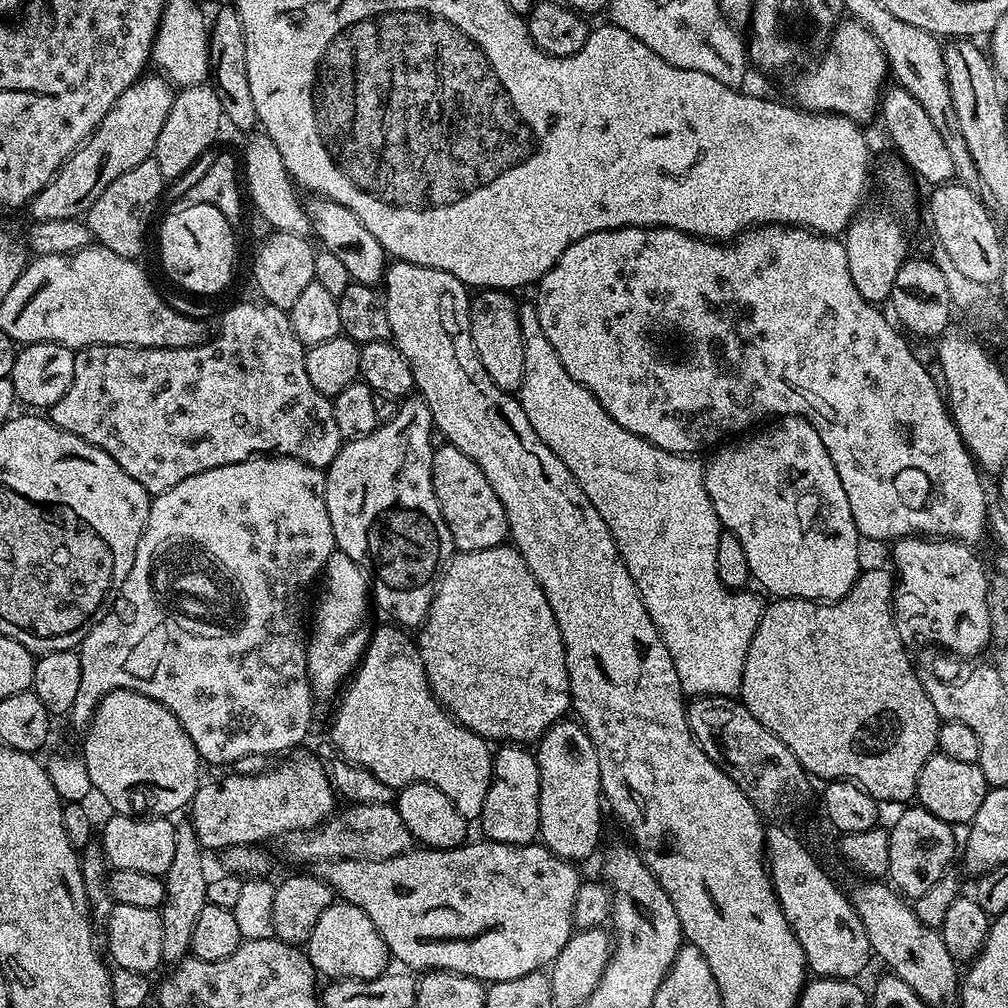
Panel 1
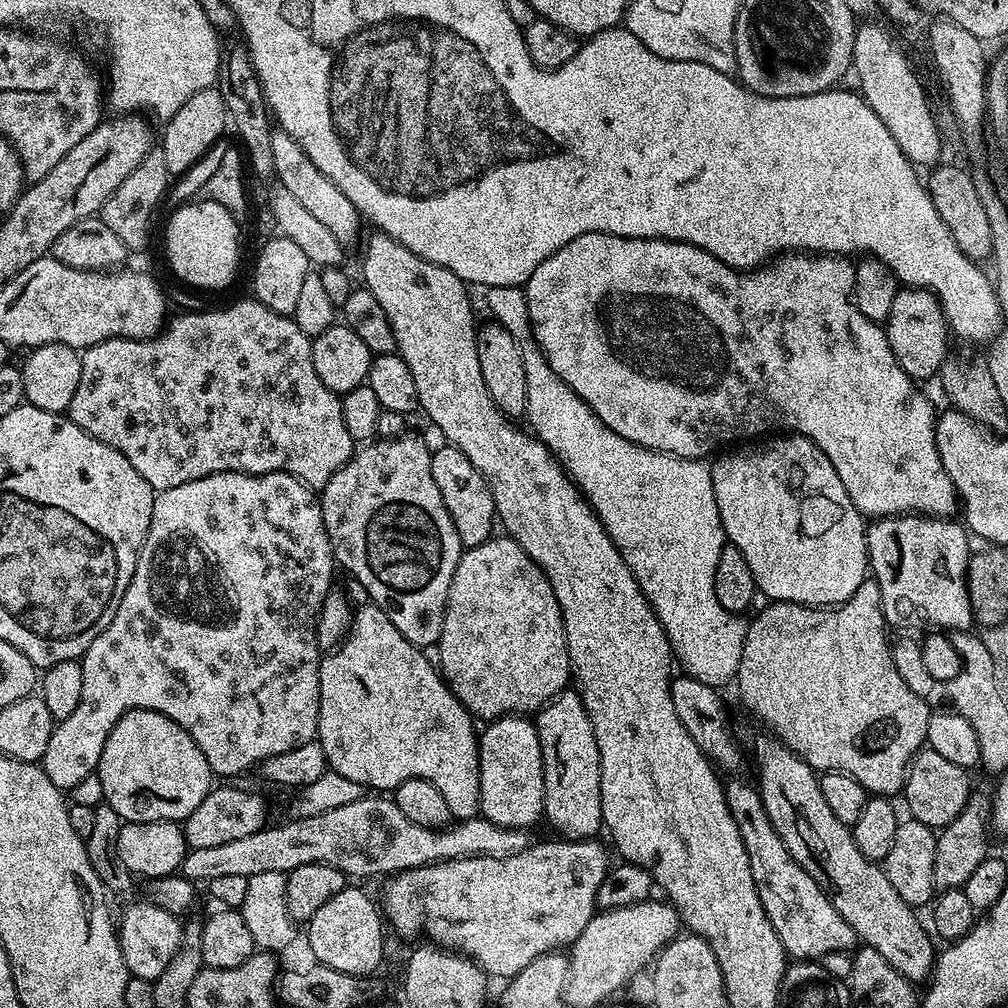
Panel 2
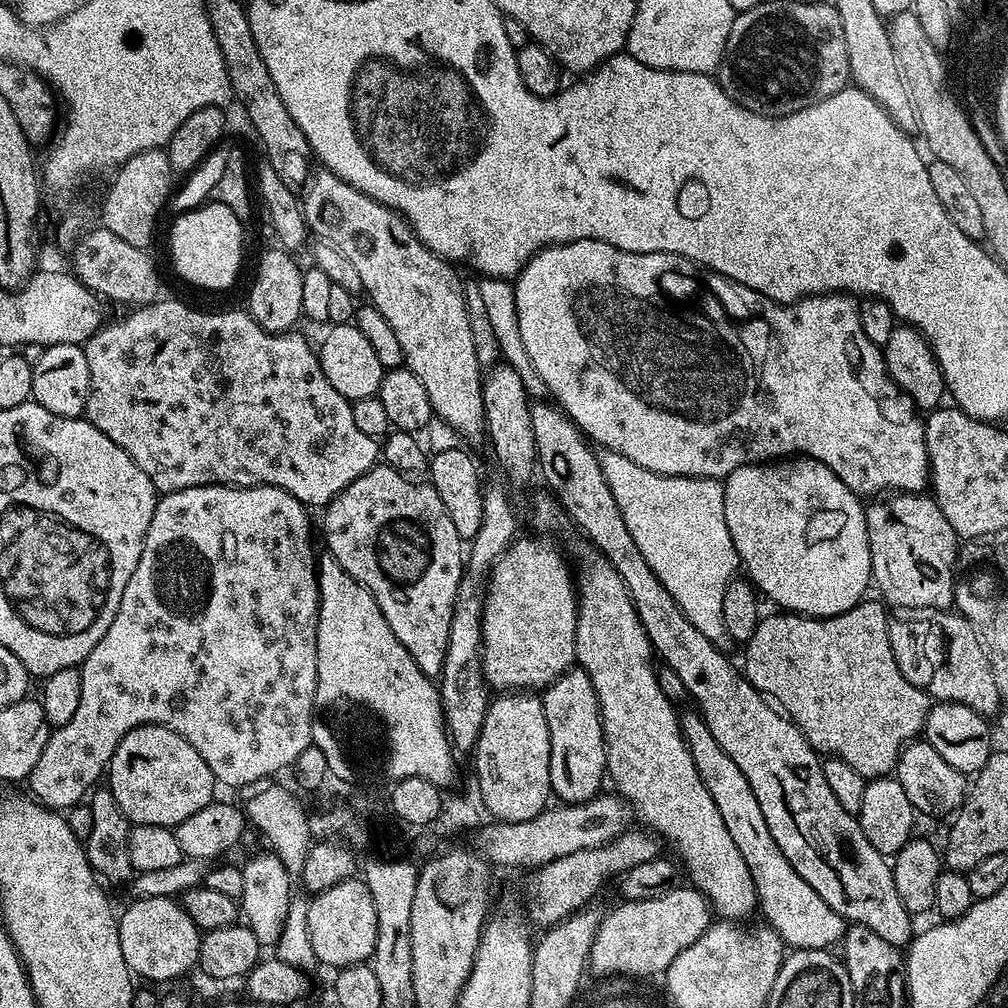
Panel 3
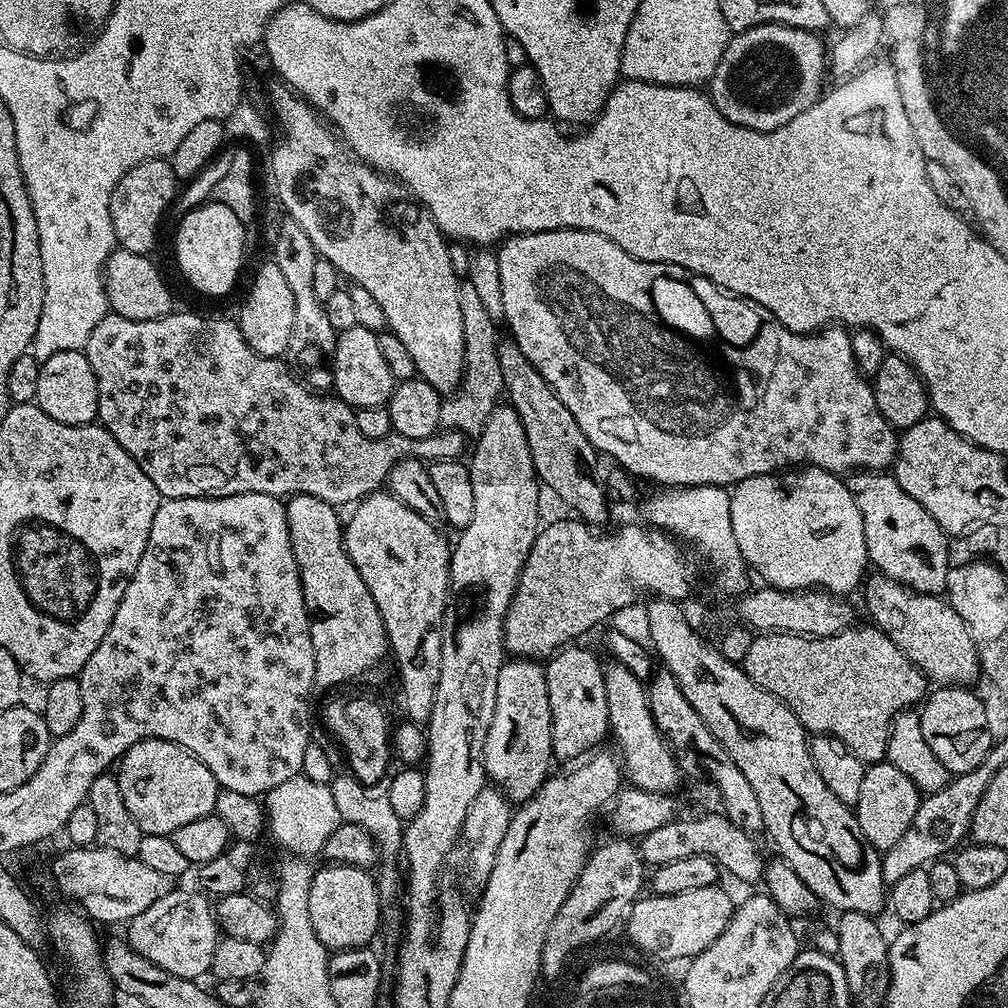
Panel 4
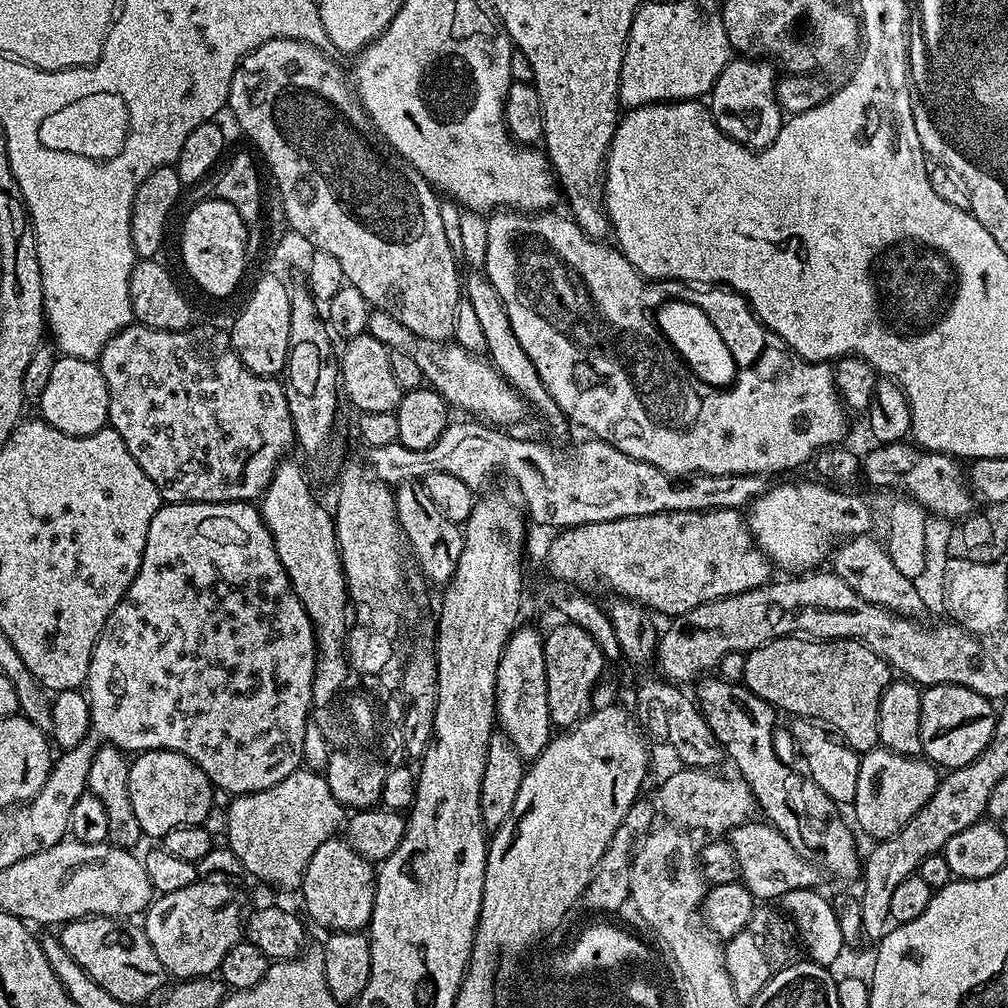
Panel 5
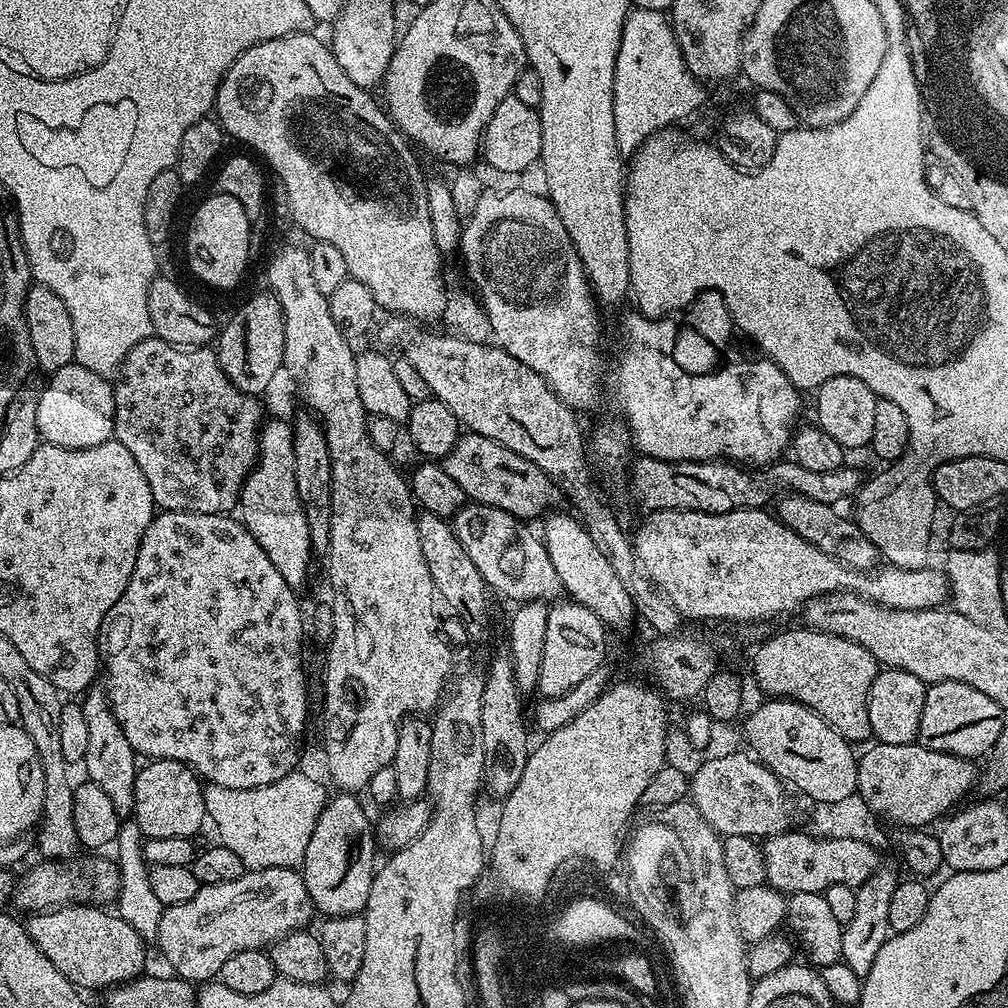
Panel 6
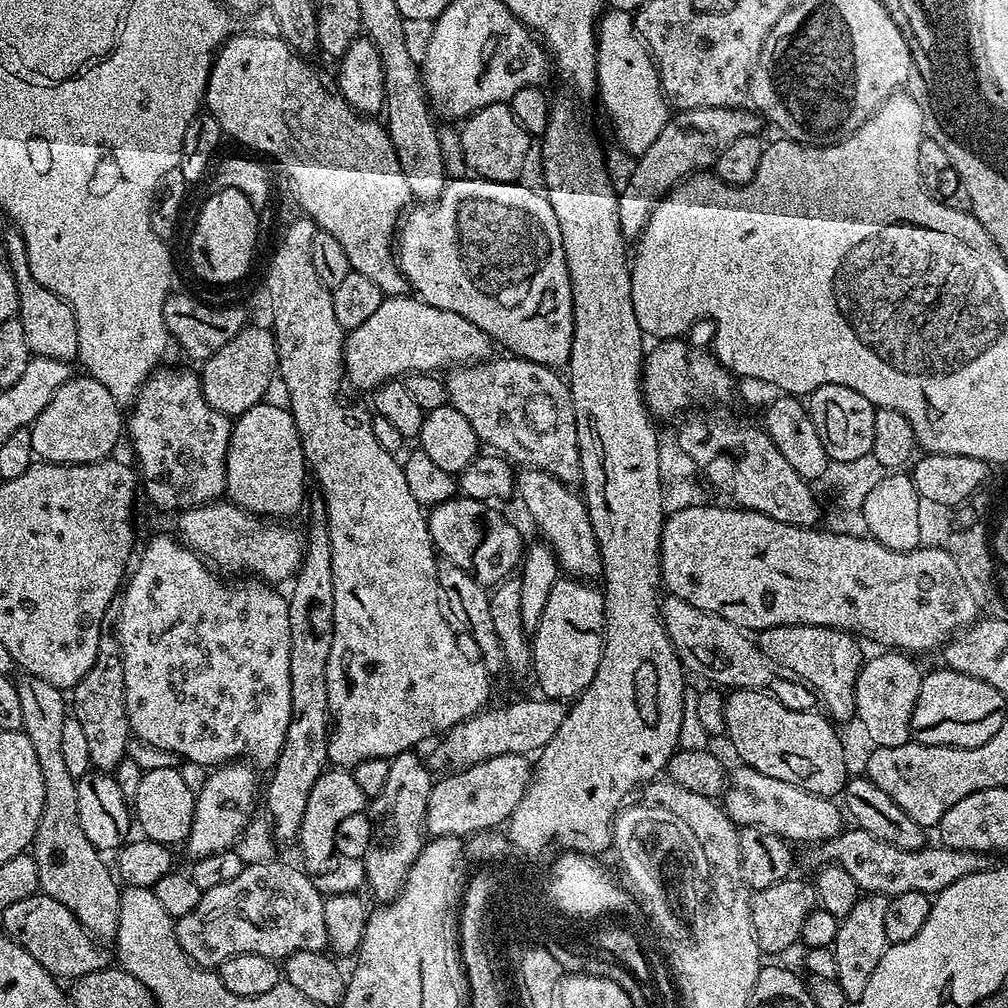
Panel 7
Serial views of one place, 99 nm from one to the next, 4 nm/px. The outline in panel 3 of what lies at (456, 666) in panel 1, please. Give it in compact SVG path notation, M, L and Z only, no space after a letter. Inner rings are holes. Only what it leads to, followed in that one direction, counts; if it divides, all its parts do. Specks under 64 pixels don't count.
M517 538L512 545L492 563L486 576L486 587L482 592L480 614L480 665L484 671L484 683L492 690L543 690L553 684L569 668L576 664L576 586L570 564L563 560L554 549L540 540Z

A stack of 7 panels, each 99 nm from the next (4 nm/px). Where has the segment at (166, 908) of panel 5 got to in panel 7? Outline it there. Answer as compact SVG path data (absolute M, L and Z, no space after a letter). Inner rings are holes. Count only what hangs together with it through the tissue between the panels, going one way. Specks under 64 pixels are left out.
M276 863L247 865L242 874L238 874L238 878L201 892L198 906L194 906L190 914L175 921L176 940L195 964L216 970L222 962L226 962L226 958L234 958L238 954L262 954L266 958L280 962L295 952L323 952L329 947L323 913L325 897L314 886L312 877L307 872L299 867L296 869L288 864Z

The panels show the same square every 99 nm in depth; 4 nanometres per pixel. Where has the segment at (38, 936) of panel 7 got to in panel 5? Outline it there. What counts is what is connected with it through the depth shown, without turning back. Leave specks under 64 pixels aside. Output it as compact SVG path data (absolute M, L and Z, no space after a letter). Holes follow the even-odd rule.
M83 916L63 925L58 939L66 954L70 954L70 958L74 958L74 962L78 962L78 966L86 970L102 990L107 990L126 1006L140 1004L150 999L152 992L159 993L165 987L166 973L162 962L158 962L152 953L150 938L146 938L139 923L115 916Z

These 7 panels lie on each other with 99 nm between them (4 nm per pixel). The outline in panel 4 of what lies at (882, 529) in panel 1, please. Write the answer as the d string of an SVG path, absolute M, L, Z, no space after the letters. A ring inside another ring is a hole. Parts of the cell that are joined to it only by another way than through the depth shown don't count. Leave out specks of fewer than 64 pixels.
M559 228L558 230L546 230L545 232L525 232L522 236L509 236L507 240L499 245L496 257L498 258L498 274L502 278L502 306L504 307L504 320L506 321L506 325L508 324L509 330L512 331L509 332L511 339L516 340L518 346L522 350L522 354L526 354L526 358L530 358L534 370L538 370L538 374L542 374L542 378L546 378L546 382L554 390L554 394L558 394L562 406L566 406L566 410L570 410L570 414L574 414L574 422L578 422L582 434L586 434L586 438L593 446L595 446L596 451L603 454L607 459L609 456L610 459L617 460L617 462L621 464L617 465L619 465L625 473L631 474L633 477L645 476L648 480L657 480L658 483L664 484L663 486L695 486L697 484L731 486L737 484L740 480L761 476L767 472L777 473L787 469L789 466L811 466L814 468L821 468L827 472L848 474L853 470L884 470L895 461L898 455L897 429L892 428L882 418L882 414L874 402L872 385L867 379L865 379L865 377L861 376L858 366L854 362L852 338L847 327L829 326L827 328L821 328L820 331L811 334L791 332L790 330L786 330L786 326L782 326L777 320L772 319L770 310L766 310L766 306L758 306L758 302L748 300L744 296L733 296L732 293L724 291L724 289L720 288L714 282L710 282L706 277L696 276L690 270L686 270L682 266L642 262L638 258L626 254L626 250L622 250L622 246L610 242L610 238L606 238L602 234L591 232L590 230ZM696 324L713 324L713 326L716 327L716 336L720 339L720 348L724 351L725 362L728 363L728 377L726 377L725 380L720 376L704 376L701 380L696 377L696 344L692 341L696 336Z

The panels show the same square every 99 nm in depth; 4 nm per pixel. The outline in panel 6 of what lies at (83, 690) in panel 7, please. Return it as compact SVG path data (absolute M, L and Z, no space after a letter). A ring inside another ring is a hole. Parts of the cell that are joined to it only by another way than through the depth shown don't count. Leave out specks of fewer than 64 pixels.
M93 686L83 693L82 707L86 714L87 745L86 758L82 765L87 779L98 786L110 798L114 810L122 818L128 818L135 813L134 782L138 771L138 753L130 746L126 734L122 734L122 726L118 726L118 718L114 718L114 710L108 701L107 691L103 687Z

